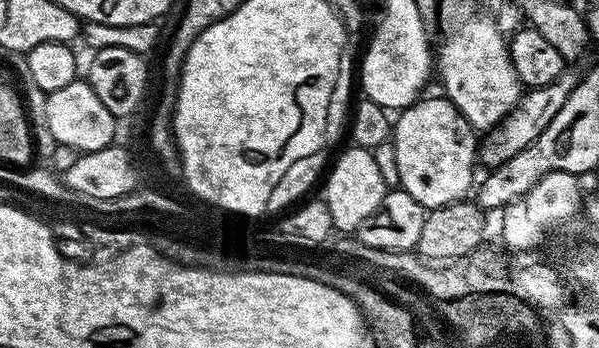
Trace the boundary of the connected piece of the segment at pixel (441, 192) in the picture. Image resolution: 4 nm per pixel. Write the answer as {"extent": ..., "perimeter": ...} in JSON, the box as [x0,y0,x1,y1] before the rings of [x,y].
{"extent":[392,95,480,209],"perimeter":[[[445,95],[423,96],[413,105],[401,110],[392,125],[392,140],[396,151],[396,165],[399,167],[399,186],[405,193],[412,195],[412,199],[416,199],[416,203],[420,203],[423,209],[439,209],[463,200],[469,194],[466,192],[469,191],[470,184],[471,189],[475,184],[474,161],[476,165],[480,157],[480,141],[468,119],[464,119],[464,115]]]}

